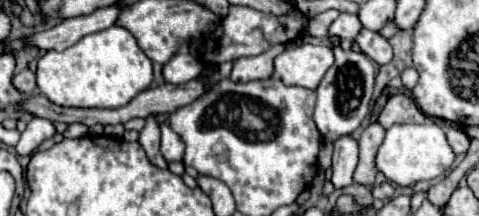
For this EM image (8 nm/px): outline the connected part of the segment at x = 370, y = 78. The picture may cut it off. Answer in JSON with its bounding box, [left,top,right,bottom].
[314,47,376,141]

